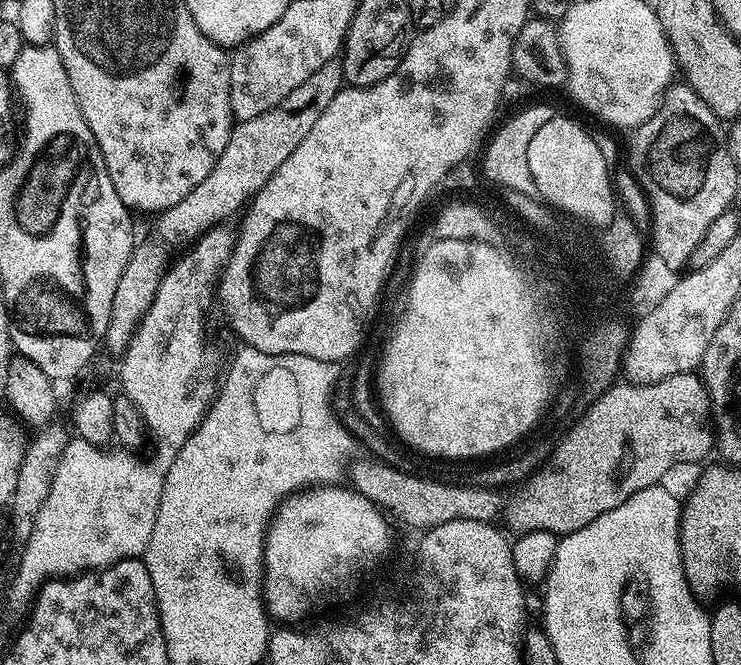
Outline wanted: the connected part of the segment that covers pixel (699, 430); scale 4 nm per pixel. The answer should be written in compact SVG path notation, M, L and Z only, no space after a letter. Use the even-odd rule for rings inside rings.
M687 372L686 374L674 374L665 380L659 380L653 384L634 384L631 382L616 382L611 388L606 389L602 395L582 413L580 420L563 433L560 445L551 449L551 456L541 464L537 472L533 472L530 479L519 489L512 505L507 505L508 524L513 528L513 533L533 532L534 530L546 530L553 532L557 538L570 535L574 530L582 530L582 526L590 526L594 518L606 514L606 510L614 510L614 506L622 506L630 494L638 494L638 490L646 490L650 486L660 484L663 476L671 470L675 464L696 464L709 451L714 448L714 428L710 423L710 405L708 392L704 388L704 381L699 375Z

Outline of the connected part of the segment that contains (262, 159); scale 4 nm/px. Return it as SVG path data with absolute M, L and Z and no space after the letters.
M339 59L331 60L322 66L322 70L314 70L302 86L290 90L280 107L266 110L266 114L258 114L258 118L239 121L226 142L226 150L222 150L218 162L214 162L214 170L210 170L210 174L206 174L182 202L159 213L161 234L168 240L195 242L210 229L228 222L240 207L243 209L264 189L278 166L298 150L298 142L310 134L314 122L322 118L322 110L334 102L345 84L343 63Z

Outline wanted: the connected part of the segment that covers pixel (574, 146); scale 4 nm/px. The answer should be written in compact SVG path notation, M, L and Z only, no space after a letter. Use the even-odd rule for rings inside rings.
M560 114L553 115L552 120L546 122L546 126L538 130L538 134L534 134L528 157L530 174L534 174L534 186L541 201L547 202L561 213L569 212L572 216L581 216L582 219L600 226L606 226L614 218L618 211L618 205L616 205L618 195L614 187L614 172L608 169L611 168L610 161L602 156L601 150L598 150L593 133L589 130L587 132L578 121Z

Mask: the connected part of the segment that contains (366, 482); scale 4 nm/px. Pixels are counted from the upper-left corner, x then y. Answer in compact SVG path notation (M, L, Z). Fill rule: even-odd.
M366 462L364 463L354 474L354 482L352 482L355 491L359 492L360 495L365 496L370 503L376 505L377 508L380 509L381 512L387 514L393 521L397 520L400 524L405 524L408 528L420 528L419 530L427 530L429 528L433 528L434 526L442 526L444 522L454 522L455 520L487 520L489 522L495 521L497 518L496 515L501 515L502 512L502 504L500 508L500 495L501 493L494 488L478 488L473 486L471 483L468 484L443 484L440 480L427 480L424 476L415 476L415 471L409 470L404 471L402 469L392 468L388 464L383 464L381 462Z

